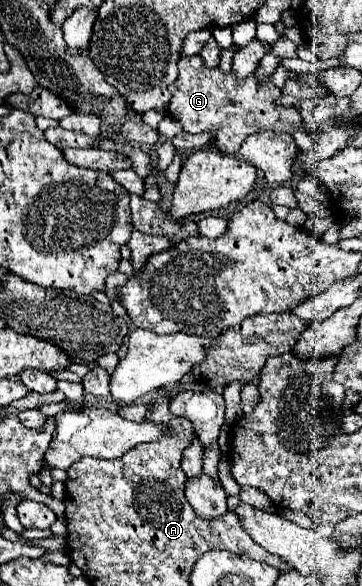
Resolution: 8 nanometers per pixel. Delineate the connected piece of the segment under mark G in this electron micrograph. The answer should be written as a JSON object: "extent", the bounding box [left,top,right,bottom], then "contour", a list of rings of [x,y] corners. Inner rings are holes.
{"extent":[168,54,304,154],"contour":[[[198,54],[180,58],[178,70],[180,76],[170,86],[172,92],[172,100],[168,104],[170,116],[180,120],[186,132],[198,134],[210,130],[214,134],[216,146],[228,154],[236,154],[240,150],[240,144],[258,130],[270,128],[278,132],[292,132],[292,128],[304,126],[294,106],[282,108],[274,104],[274,100],[280,96],[280,88],[274,88],[270,80],[260,84],[256,82],[254,76],[238,80],[232,74],[222,74],[218,68],[208,70]]]}

